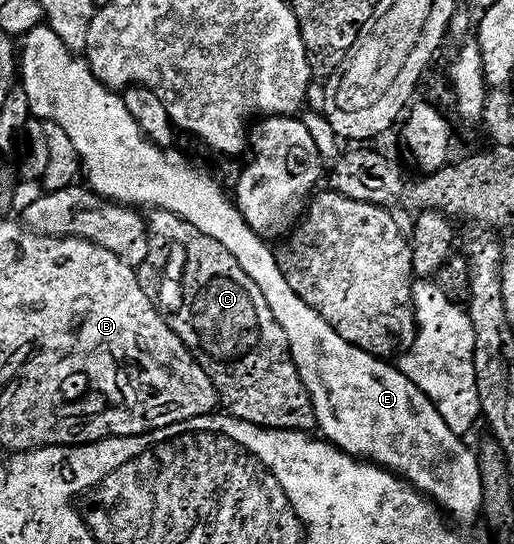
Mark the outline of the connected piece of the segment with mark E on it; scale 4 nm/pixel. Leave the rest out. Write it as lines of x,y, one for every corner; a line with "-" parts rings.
42,26
26,34
22,44
25,45
22,48
20,45
19,48
19,84
27,94
30,113
42,122
57,123
67,132
67,137
71,138
72,145
78,151
83,176
89,179
88,187
110,202
120,202
126,206
146,204
146,209
162,208
185,219
195,226
195,230
207,234
207,238
215,238
219,246
227,246
235,262
243,266
243,274
247,274
247,278
251,278
251,282
263,290
263,298
267,298
267,306
271,306
275,322
279,322
279,326
283,326
283,334
287,334
289,353
293,356
299,378
313,403
320,435
334,448
340,448
349,456
397,473
402,480
409,481
418,492
429,497
454,521
457,519
461,524
469,524
476,516
480,517
484,492
478,453
473,448
469,449
465,445
466,441
456,436
447,422
443,422
443,414
435,410
427,394
423,394
415,382
403,375
400,367
393,365
392,368
389,365
392,363
386,362
382,357
359,350
343,339
315,309
307,306
307,302
303,302
303,298
299,298
299,294
287,286
287,278
283,278
283,270
279,270
276,251
247,226
243,214
222,185
216,179
213,181
207,173
192,168
187,161
177,161
175,157
168,156
165,153
168,151
162,150
148,139
131,110
127,110
124,99
116,91
100,84
90,70
88,60
74,54
59,38
59,34
52,32
48,26

